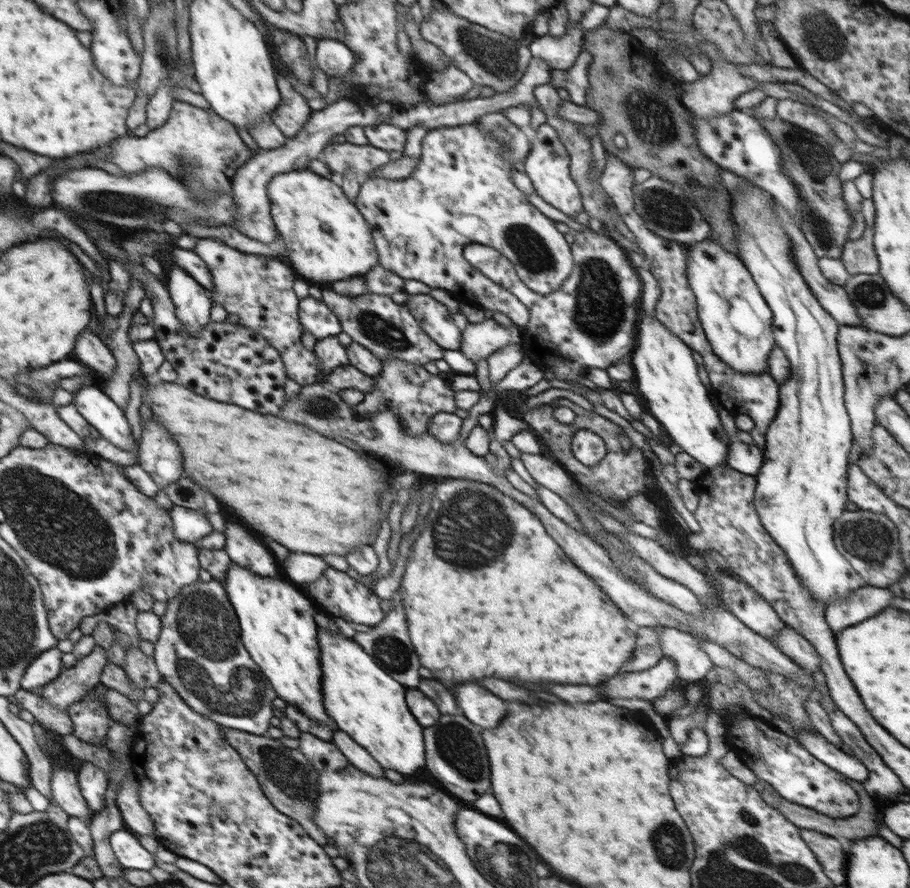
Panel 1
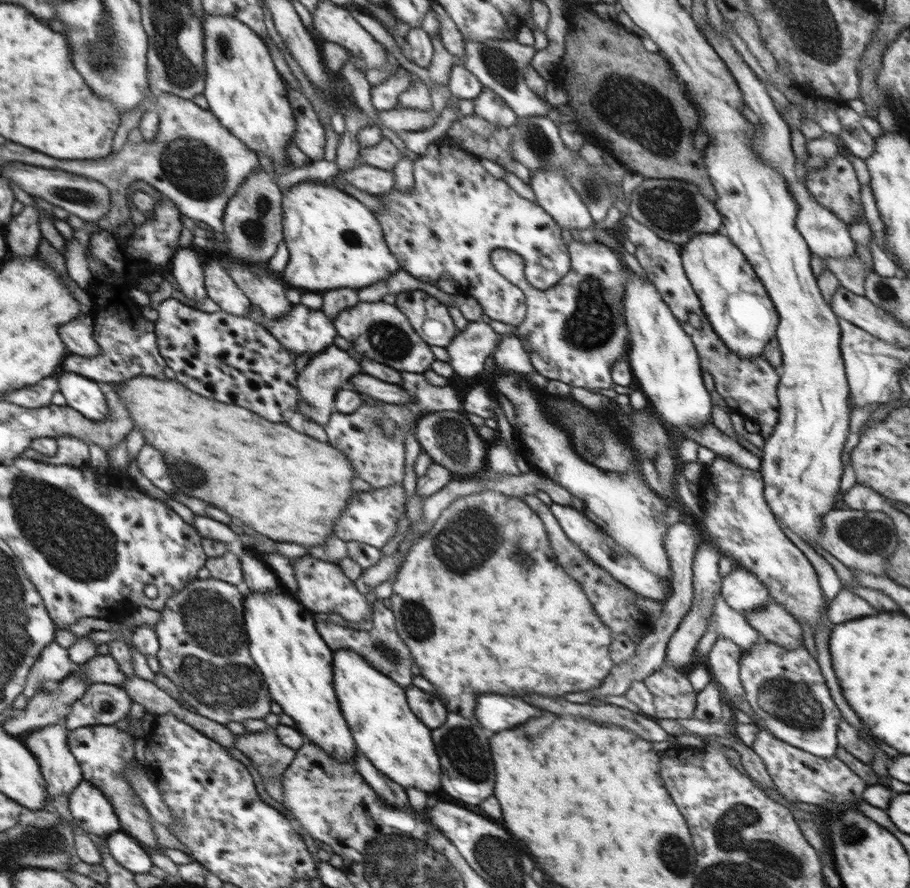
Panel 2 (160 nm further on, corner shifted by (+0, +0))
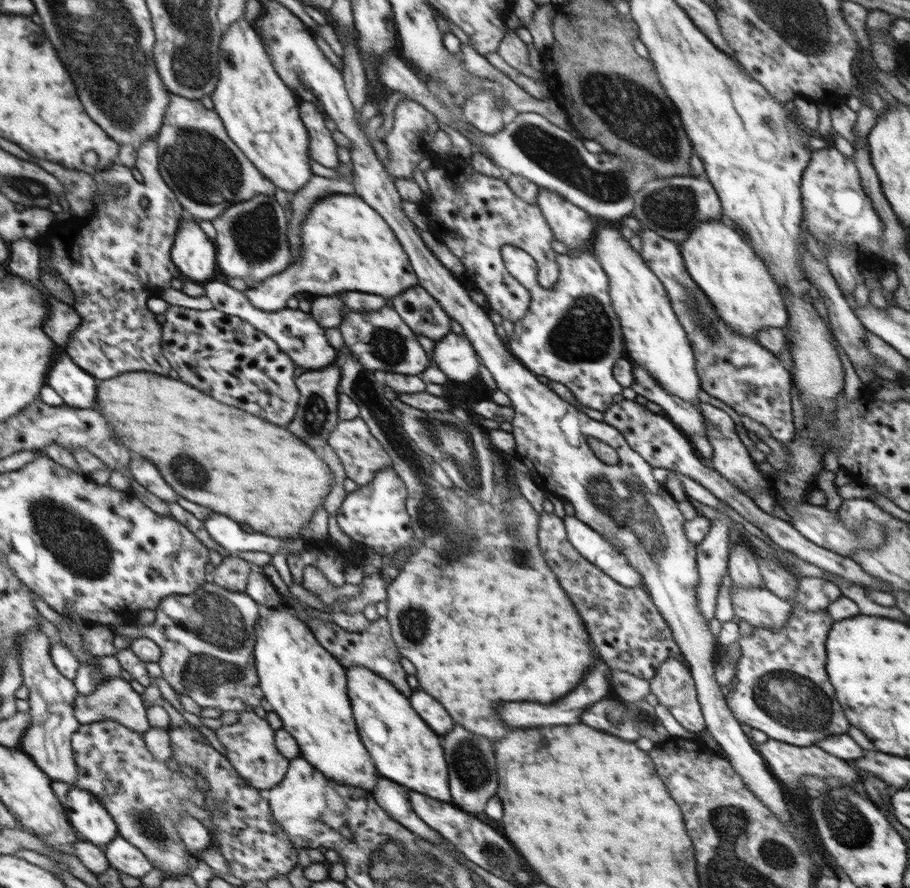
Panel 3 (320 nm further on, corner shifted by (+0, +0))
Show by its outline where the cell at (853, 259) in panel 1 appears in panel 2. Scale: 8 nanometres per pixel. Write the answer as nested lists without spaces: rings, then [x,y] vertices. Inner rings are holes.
[[[856,252],[850,258],[826,258],[825,262],[842,287],[860,296],[864,294],[865,278],[868,274]]]

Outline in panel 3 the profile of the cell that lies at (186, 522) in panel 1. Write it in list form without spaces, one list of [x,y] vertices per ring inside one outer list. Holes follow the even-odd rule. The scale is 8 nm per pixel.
[[[210,514],[210,518],[203,521],[206,530],[210,536],[223,546],[230,554],[237,552],[256,551],[267,552],[272,556],[279,550],[286,547],[288,554],[300,552],[306,548],[309,539],[296,540],[296,542],[288,542],[284,546],[284,542],[280,538],[272,538],[272,536],[264,536],[264,534],[248,534],[240,528],[238,522],[230,520],[224,514]]]

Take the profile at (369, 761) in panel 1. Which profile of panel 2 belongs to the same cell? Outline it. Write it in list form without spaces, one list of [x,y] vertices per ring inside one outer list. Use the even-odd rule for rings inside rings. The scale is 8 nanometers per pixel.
[[[357,750],[355,756],[355,762],[353,766],[362,775],[362,778],[375,790],[375,793],[384,798],[385,804],[392,804],[392,806],[398,806],[398,808],[404,808],[408,806],[408,798],[406,798],[406,792],[402,786],[398,786],[396,782],[390,780],[388,776],[382,774],[367,756],[360,754]]]

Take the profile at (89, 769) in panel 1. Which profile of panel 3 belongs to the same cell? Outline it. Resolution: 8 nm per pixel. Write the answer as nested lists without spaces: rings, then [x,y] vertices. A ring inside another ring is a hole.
[[[71,788],[63,806],[73,828],[88,842],[108,845],[118,836],[118,824],[91,791]]]

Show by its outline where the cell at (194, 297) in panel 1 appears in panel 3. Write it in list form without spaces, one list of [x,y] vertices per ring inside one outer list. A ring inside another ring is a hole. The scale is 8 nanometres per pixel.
[[[185,213],[171,248],[171,259],[183,279],[204,284],[217,272],[216,247],[192,215]]]

